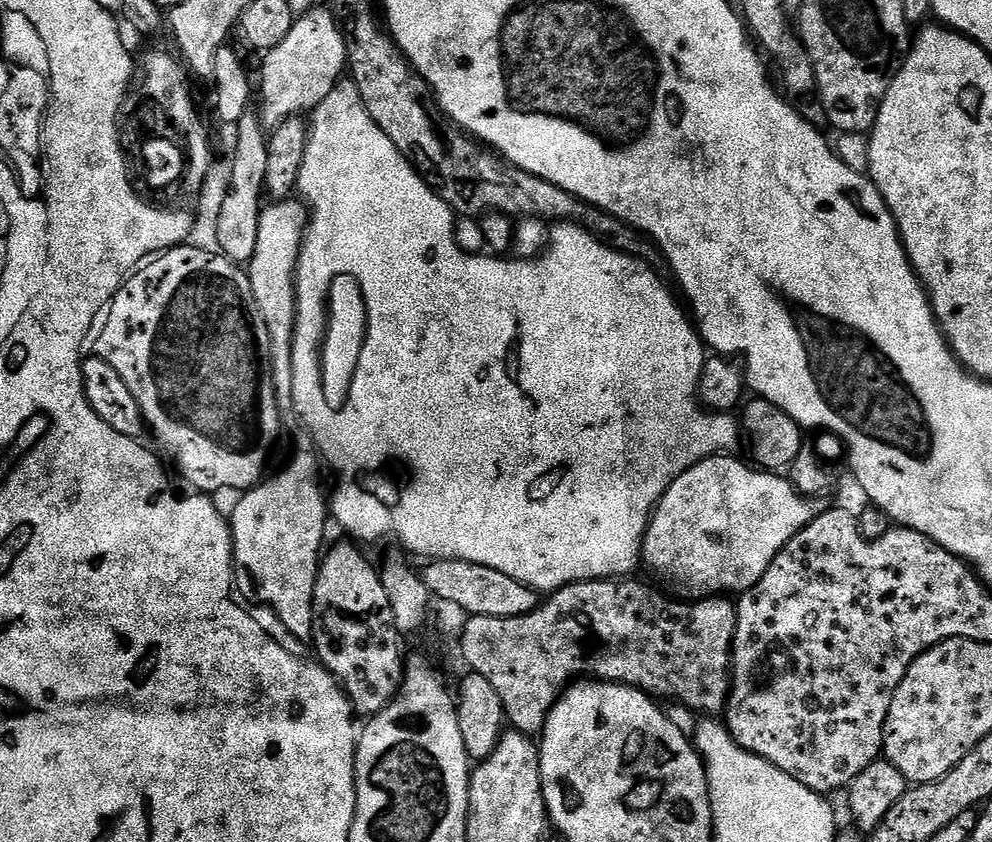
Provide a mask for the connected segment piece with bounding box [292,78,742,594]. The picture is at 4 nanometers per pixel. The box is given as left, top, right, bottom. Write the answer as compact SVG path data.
M351 78L341 79L322 98L322 102L311 113L310 131L308 133L308 149L300 171L299 195L306 205L310 219L308 230L304 233L304 244L300 248L300 261L296 264L296 341L292 344L292 370L294 384L292 386L292 402L302 423L308 427L312 440L316 443L315 451L325 465L332 467L336 475L336 493L330 496L330 516L349 532L357 541L384 540L393 532L400 539L399 547L409 553L417 552L420 556L428 556L432 560L461 560L478 566L490 566L490 570L498 570L509 578L515 578L526 586L536 589L541 594L551 594L567 584L577 584L583 580L610 580L613 578L628 578L633 575L636 567L641 567L644 550L644 535L648 533L648 521L656 510L668 487L677 480L688 468L708 460L711 456L739 453L742 448L742 424L732 414L709 414L698 399L700 391L700 375L703 373L706 361L706 345L700 339L696 325L690 319L689 313L680 309L681 301L672 297L672 292L659 280L657 273L649 265L641 262L635 256L627 256L617 248L609 246L605 241L595 237L583 224L560 222L552 228L552 238L548 242L548 250L535 260L517 260L515 258L497 258L492 254L471 256L458 246L455 231L450 230L449 213L440 212L442 201L435 188L429 188L423 176L413 168L409 160L401 157L398 146L386 138L384 131L370 118L366 106L360 97L360 91Z

